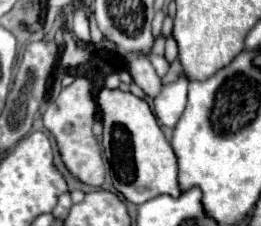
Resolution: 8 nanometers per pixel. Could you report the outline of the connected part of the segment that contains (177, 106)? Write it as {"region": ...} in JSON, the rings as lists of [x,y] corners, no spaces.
{"region":[[[178,78],[172,84],[166,84],[160,90],[160,96],[156,96],[154,100],[154,114],[158,116],[158,120],[168,126],[174,128],[178,118],[184,112],[186,106],[186,90],[188,90],[188,80],[186,78]]]}

